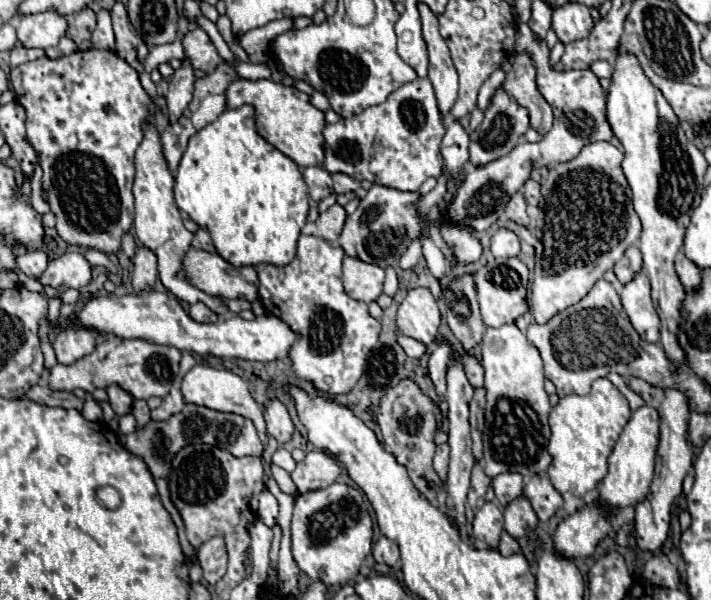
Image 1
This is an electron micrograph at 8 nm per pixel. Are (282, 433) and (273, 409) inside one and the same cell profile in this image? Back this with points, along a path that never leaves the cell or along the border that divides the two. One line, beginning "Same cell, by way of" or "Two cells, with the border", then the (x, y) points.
Same cell, by way of (283, 431)

